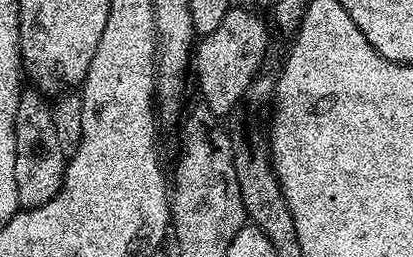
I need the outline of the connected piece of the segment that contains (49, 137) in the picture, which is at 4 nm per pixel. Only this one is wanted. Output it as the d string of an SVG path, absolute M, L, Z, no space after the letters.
M23 89L16 108L16 192L19 207L22 208L39 206L52 200L52 196L60 192L66 175L68 156L60 148L60 140L56 140L56 128L50 115L51 103L41 97L45 98L37 89Z

